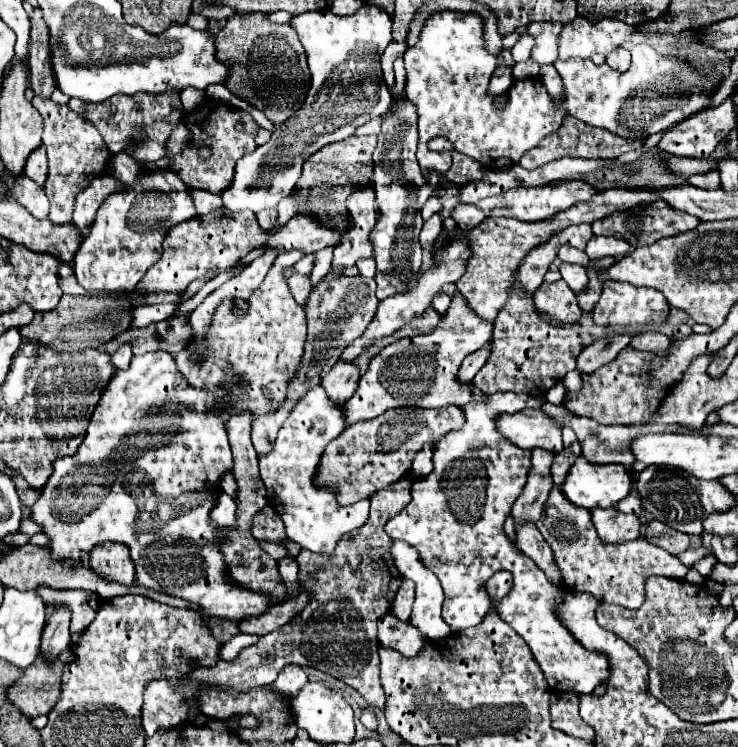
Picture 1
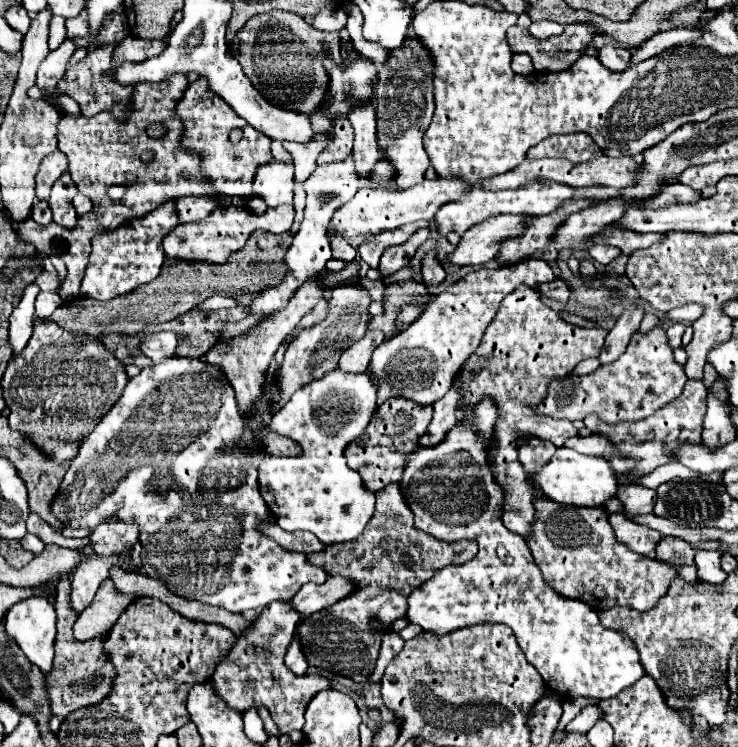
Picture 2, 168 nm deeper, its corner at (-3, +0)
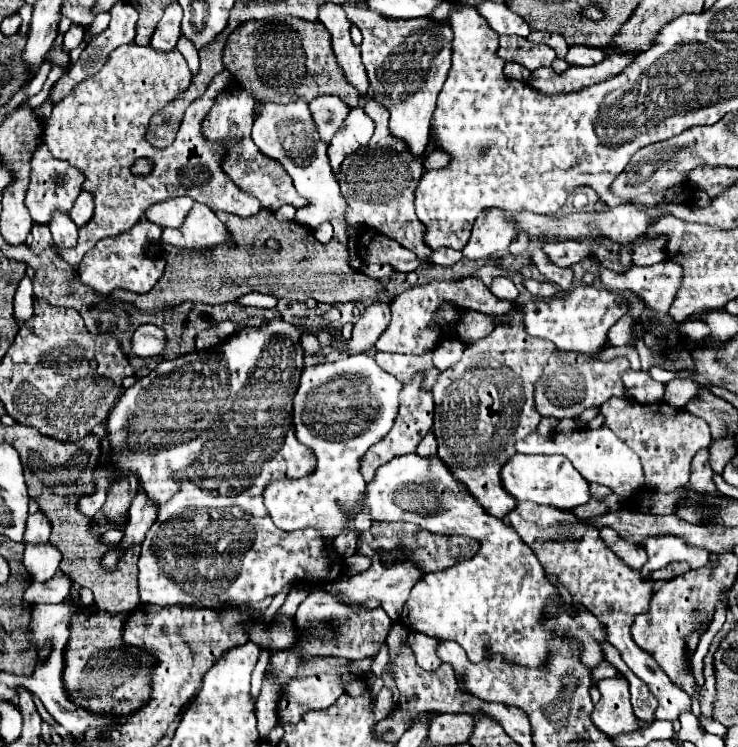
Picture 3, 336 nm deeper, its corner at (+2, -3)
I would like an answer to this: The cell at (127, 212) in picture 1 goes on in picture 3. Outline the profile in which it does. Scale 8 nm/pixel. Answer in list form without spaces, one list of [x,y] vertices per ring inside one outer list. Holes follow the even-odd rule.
[[[141,221],[135,229],[121,233],[119,237],[107,237],[97,241],[97,245],[79,263],[79,279],[97,293],[109,295],[113,289],[127,289],[133,293],[149,293],[155,287],[165,269],[163,253],[147,253],[147,249],[159,243],[163,229],[151,221]]]

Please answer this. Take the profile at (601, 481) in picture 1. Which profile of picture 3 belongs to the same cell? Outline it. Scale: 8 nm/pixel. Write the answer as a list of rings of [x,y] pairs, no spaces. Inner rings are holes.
[[[515,453],[501,469],[503,489],[517,501],[533,501],[557,509],[575,509],[589,501],[589,483],[561,455],[521,455]]]

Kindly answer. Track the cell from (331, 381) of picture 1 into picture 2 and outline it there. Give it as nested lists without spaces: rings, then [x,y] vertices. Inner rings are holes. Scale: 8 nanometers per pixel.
[[[366,330],[366,334],[354,342],[348,350],[344,350],[344,354],[340,356],[340,368],[342,370],[348,370],[348,372],[364,372],[370,364],[370,358],[372,358],[372,352],[376,346],[380,346],[384,342],[384,334],[380,330]]]

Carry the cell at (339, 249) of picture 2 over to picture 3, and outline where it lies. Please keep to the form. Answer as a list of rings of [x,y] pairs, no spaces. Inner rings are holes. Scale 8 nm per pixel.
[[[321,223],[315,231],[313,231],[313,235],[315,235],[315,239],[317,241],[321,241],[321,243],[327,243],[331,237],[333,237],[333,227],[331,227],[331,223]]]

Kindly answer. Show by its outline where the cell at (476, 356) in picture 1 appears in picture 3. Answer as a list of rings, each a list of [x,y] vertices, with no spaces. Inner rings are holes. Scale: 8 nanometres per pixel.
[[[427,435],[421,445],[417,447],[417,455],[419,457],[435,457],[437,455],[437,441],[433,435]]]

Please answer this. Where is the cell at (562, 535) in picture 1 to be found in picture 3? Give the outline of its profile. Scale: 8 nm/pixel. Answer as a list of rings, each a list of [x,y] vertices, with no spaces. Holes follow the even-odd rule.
[[[519,501],[515,509],[507,515],[509,523],[521,535],[521,539],[533,549],[539,557],[543,569],[559,577],[559,581],[571,591],[575,599],[575,607],[593,613],[607,633],[607,641],[615,645],[621,653],[625,665],[649,687],[649,691],[657,697],[657,719],[677,721],[683,711],[691,709],[691,697],[683,693],[683,689],[675,687],[671,679],[659,669],[659,663],[635,645],[631,639],[629,627],[633,625],[635,615],[647,613],[649,601],[653,595],[655,583],[643,581],[639,571],[629,569],[619,557],[615,557],[599,537],[599,531],[591,525],[581,523],[573,513],[551,509],[545,505],[535,505],[531,501]]]

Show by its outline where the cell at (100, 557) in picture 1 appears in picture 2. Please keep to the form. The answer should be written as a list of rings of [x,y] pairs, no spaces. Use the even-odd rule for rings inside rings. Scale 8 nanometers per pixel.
[[[112,520],[90,534],[92,550],[96,554],[126,554],[138,544],[138,530],[132,524]]]

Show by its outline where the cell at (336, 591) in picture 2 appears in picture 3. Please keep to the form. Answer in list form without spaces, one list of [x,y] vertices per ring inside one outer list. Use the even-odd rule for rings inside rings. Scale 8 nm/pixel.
[[[375,553],[372,558],[371,569],[365,571],[365,573],[359,573],[355,577],[347,577],[347,575],[341,575],[337,581],[333,583],[327,583],[325,589],[333,595],[337,593],[345,593],[349,599],[353,601],[365,601],[369,597],[375,597],[381,601],[381,607],[385,609],[385,613],[391,617],[391,621],[395,621],[395,617],[401,615],[401,609],[403,609],[403,601],[407,601],[409,597],[409,591],[411,587],[423,579],[423,571],[419,571],[417,565],[411,565],[411,563],[395,563],[395,565],[381,565],[380,556]]]

